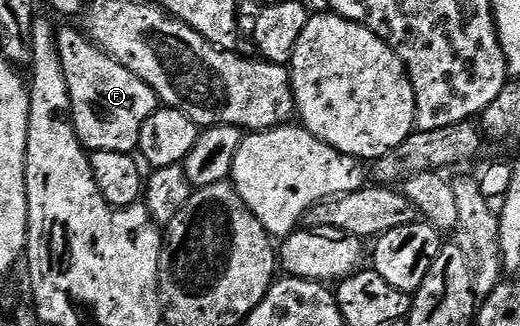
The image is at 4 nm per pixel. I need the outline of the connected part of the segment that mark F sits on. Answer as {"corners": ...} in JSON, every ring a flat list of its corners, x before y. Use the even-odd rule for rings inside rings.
{"corners":[[60,27,57,32,59,58,69,88,70,118,75,136,91,152,134,153,139,146,141,126,160,107,159,98,150,86,137,78,137,74,125,70,125,66,101,51,76,28]]}

